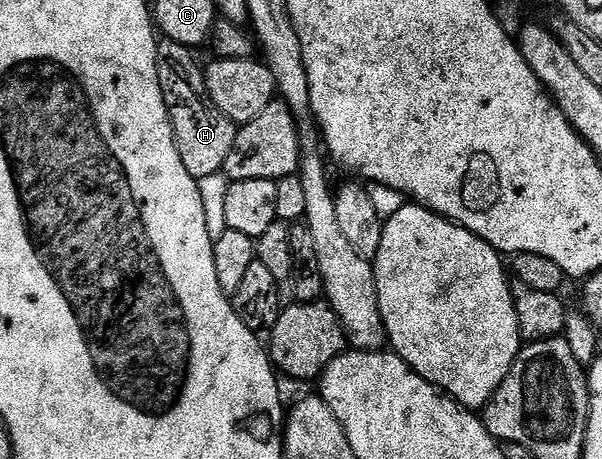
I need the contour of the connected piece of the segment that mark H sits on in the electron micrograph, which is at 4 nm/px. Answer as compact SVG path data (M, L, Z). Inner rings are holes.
M162 38L158 40L158 53L156 54L156 74L160 82L160 90L164 94L164 106L168 110L168 118L172 122L172 134L176 142L176 150L180 150L180 162L184 162L184 170L192 174L199 181L208 178L208 174L223 171L226 159L232 150L232 142L236 142L239 125L233 124L224 113L210 101L206 93L206 77L203 69L198 68L194 61L195 53L191 49Z

